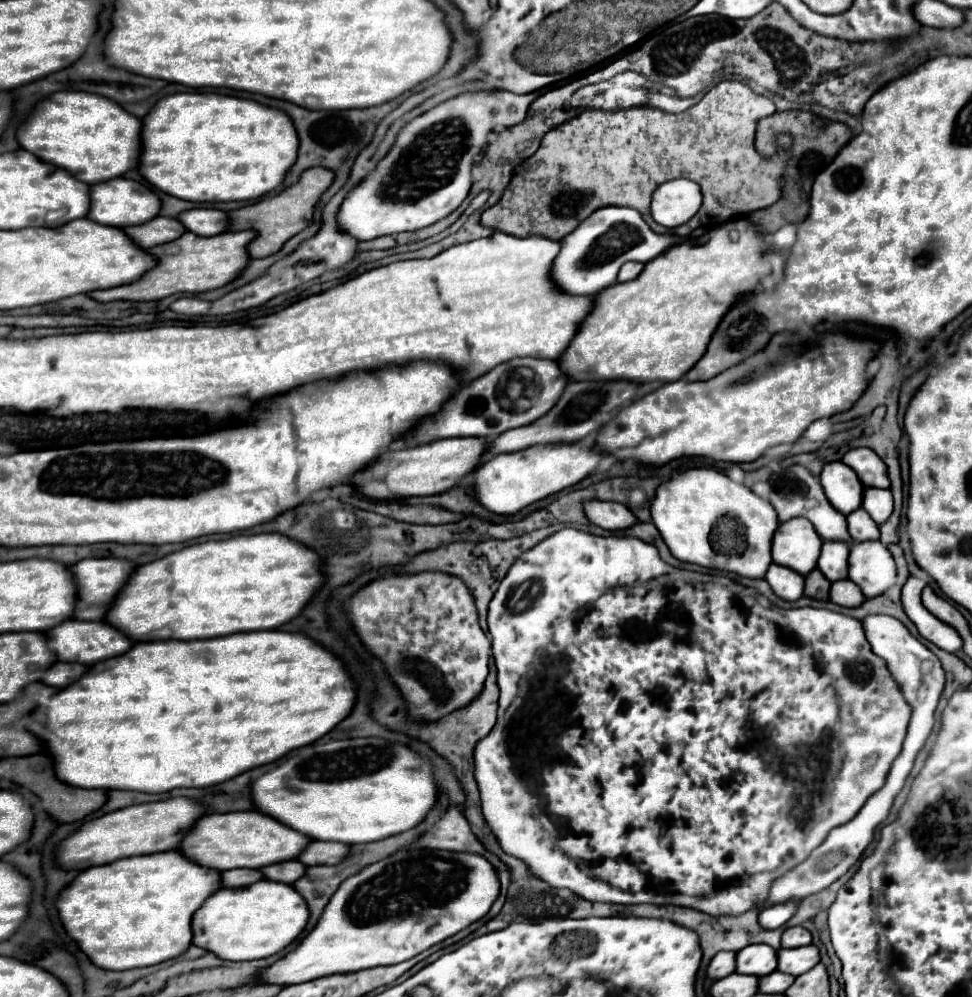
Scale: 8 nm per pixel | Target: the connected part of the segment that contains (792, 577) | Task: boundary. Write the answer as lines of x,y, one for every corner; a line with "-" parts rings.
771,564
767,574
765,574
765,580
771,584
773,592
783,598
783,600
797,600
803,596
803,582
801,582
801,574
797,574
795,570
789,570
785,566
777,566
777,564

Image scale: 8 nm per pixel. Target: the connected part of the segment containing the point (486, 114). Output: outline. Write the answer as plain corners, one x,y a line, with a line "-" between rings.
491,90
491,92
465,92
455,98
449,98
425,114
409,120
397,134
395,144
391,146
389,154
377,164
377,170
369,172
363,182
359,182
355,188
351,188
345,196
345,202
341,204
337,212
337,228
341,228
345,234
357,238
359,242
375,240
379,236
399,234
399,232
411,232
421,230
445,216
449,216
453,210
459,208
459,204
467,198
471,188
471,168
475,162
475,156
479,156
487,144
487,134
495,126
515,126
517,122
525,120
529,102
537,98
541,92
529,92
529,94
513,94
507,90

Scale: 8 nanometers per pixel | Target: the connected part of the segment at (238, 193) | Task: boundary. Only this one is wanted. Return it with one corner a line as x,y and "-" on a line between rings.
183,92
161,98
143,118
139,174
161,192
189,202
257,200
275,190
297,160
297,134
281,110
253,100

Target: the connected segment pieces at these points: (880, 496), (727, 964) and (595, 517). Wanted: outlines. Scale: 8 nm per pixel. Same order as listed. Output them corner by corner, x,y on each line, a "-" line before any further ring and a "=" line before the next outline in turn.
865,488
863,492
863,504
861,504
869,516
877,522
883,524
891,512
893,512
893,496
891,490
881,490
881,488
=
721,952
721,954
715,954
713,960
709,962
709,968
707,968
707,976
711,980
721,980
729,974
735,972
735,962
733,962
735,954
729,954
729,952
=
585,500
583,512
589,522
603,530
623,530
637,522
631,510
619,502
601,502
601,500

